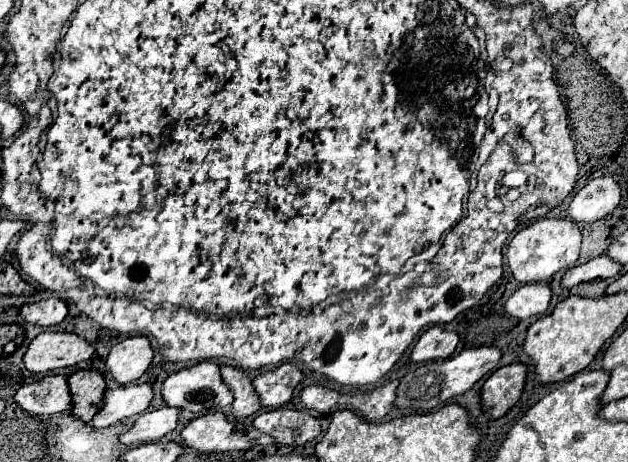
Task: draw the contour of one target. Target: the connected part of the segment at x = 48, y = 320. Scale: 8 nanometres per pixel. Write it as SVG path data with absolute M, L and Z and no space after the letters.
M47 298L37 304L27 304L21 308L21 318L29 324L37 324L43 328L61 324L67 316L67 302L61 298Z

